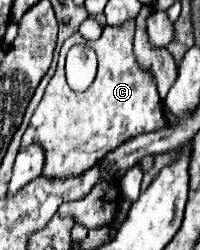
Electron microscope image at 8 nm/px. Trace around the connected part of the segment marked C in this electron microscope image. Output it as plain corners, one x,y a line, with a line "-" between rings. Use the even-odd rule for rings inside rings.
127,21
119,27
107,25
101,37
95,41
85,41
79,33
75,33
63,43
59,51
57,71
51,77
45,95
35,109
21,141
21,147
41,145
45,153
43,175
47,175
49,179
81,177
127,139
169,127
161,109
161,97
157,93
155,81
151,79
151,75
141,71
133,57
133,35
135,21
-
77,43
89,45
99,59
95,83
83,93
75,93
69,89
63,71
65,55

